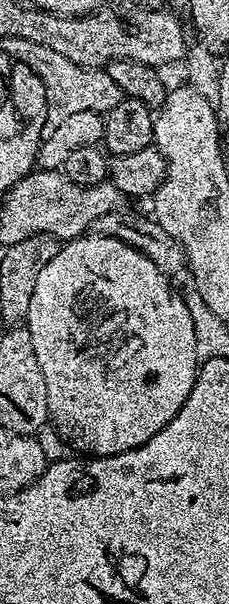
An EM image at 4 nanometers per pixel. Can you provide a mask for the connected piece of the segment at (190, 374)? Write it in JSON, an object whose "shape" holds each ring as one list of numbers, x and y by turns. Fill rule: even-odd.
{"shape":[[89,232,79,238,66,241,61,250,39,272,39,280,35,280,35,296,31,296,31,308,27,319,27,328,31,332,31,344,35,344,35,356,39,360,39,368,43,372,43,384,47,384,47,404,51,425,69,448,85,456,106,458,112,454,122,454,141,446,155,432,159,432,183,408,187,396,191,396,191,388,197,379,199,359,197,357,197,341,195,340,195,324,191,324,191,312,187,312,187,304,181,299,176,289,169,290,170,279,143,252,123,244,121,240,99,236]]}

